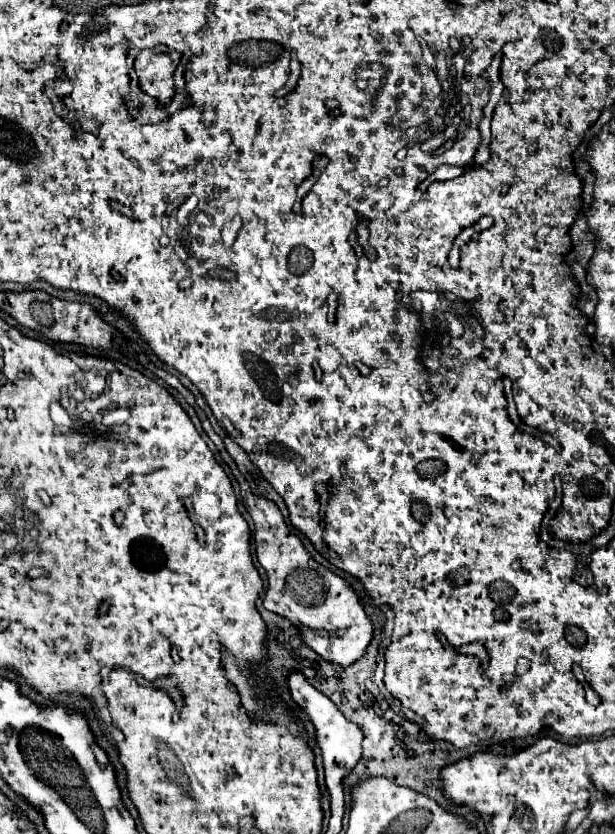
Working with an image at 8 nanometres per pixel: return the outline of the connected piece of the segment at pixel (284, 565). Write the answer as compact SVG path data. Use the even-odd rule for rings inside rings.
M203 422L203 424L205 424L203 428L205 428L207 436L219 448L223 460L229 464L233 476L237 478L237 482L241 486L241 496L247 504L247 512L251 514L251 518L255 522L257 560L265 568L267 580L269 580L269 588L265 592L263 606L269 612L275 612L275 614L291 620L299 628L305 644L311 650L315 650L321 658L329 658L331 662L341 664L341 666L353 664L355 660L359 660L363 656L363 652L369 646L371 636L373 636L373 624L367 618L357 594L347 586L347 582L343 578L339 578L337 574L333 574L331 570L327 570L325 566L317 564L311 558L311 554L305 550L303 542L285 524L275 502L255 496L249 490L249 484L245 482L245 478L237 470L233 458L225 450L223 440L213 432L213 428L207 422ZM289 576L291 576L291 584L287 584Z

